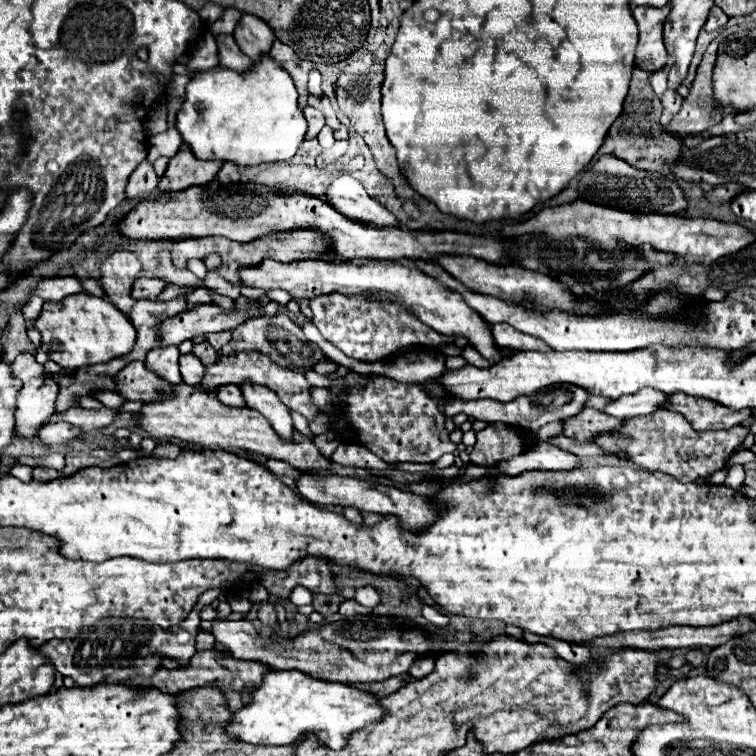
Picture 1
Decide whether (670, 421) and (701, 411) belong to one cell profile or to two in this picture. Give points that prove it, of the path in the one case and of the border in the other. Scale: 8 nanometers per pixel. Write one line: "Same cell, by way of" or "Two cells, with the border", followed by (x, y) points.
Two cells, with the border (661, 409), (681, 414), (692, 425), (692, 428), (696, 432), (729, 430), (734, 426), (748, 424)

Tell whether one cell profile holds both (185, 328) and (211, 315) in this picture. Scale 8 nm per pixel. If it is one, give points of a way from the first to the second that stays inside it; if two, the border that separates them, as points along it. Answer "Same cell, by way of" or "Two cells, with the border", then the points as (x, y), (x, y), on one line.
Same cell, by way of (191, 328)

